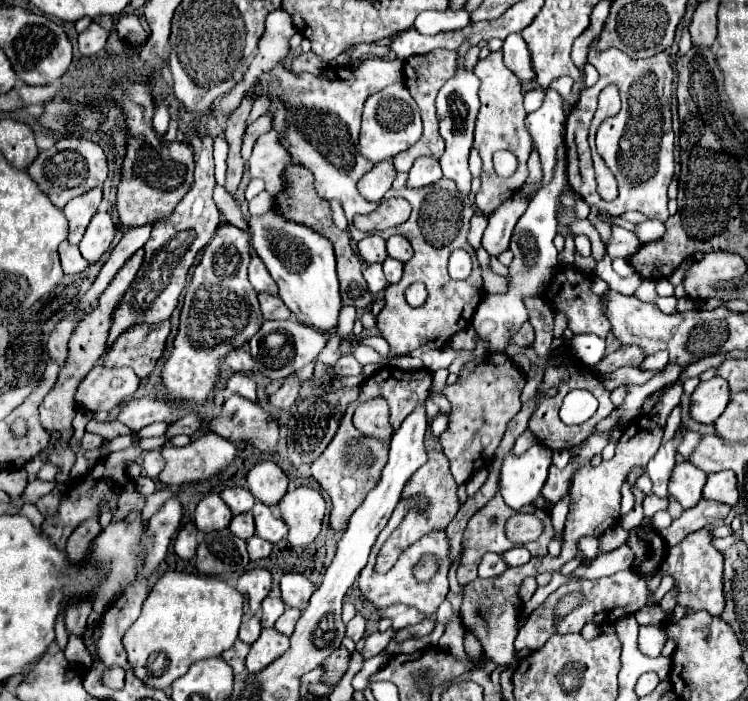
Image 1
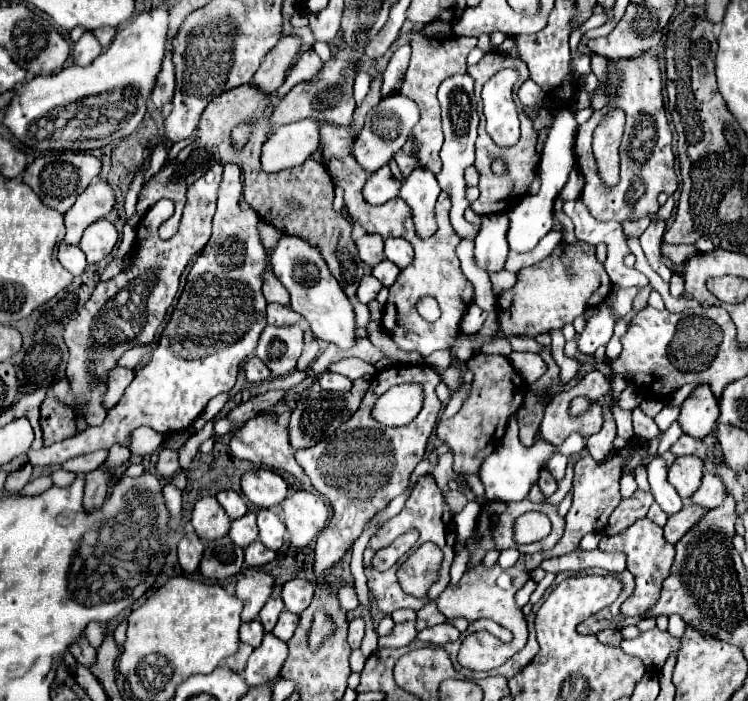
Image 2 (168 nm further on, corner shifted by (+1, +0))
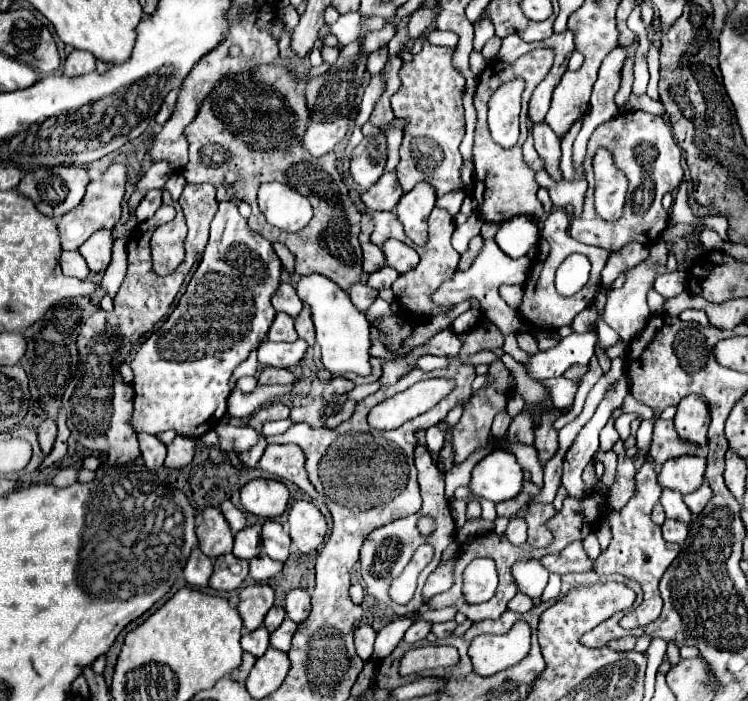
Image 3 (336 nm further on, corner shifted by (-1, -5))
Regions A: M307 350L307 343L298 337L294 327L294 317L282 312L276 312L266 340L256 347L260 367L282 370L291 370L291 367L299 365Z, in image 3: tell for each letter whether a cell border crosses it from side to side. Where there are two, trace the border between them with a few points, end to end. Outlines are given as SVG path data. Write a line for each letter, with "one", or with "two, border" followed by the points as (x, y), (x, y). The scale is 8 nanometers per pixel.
A: two, border (298, 338), (291, 341), (266, 340)

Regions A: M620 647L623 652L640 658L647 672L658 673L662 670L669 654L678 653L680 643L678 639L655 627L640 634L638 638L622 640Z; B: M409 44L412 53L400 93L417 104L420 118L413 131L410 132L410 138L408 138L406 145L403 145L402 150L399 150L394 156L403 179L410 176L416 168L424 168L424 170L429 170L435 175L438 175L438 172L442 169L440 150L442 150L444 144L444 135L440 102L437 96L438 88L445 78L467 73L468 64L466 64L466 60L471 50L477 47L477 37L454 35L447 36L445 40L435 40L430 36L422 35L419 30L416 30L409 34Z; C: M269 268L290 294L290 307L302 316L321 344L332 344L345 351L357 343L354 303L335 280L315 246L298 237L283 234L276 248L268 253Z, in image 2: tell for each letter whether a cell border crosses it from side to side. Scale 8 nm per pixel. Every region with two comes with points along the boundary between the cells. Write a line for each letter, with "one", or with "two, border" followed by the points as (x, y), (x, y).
A: one
B: one
C: one

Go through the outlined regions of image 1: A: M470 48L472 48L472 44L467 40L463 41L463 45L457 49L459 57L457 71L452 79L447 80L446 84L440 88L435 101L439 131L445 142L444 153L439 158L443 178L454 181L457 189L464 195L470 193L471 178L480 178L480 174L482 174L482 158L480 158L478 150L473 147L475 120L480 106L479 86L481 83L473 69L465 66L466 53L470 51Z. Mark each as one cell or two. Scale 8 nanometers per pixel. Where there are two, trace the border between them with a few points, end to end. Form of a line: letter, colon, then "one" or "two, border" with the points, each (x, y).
A: two, border (472, 146), (467, 156), (467, 167), (471, 177)

